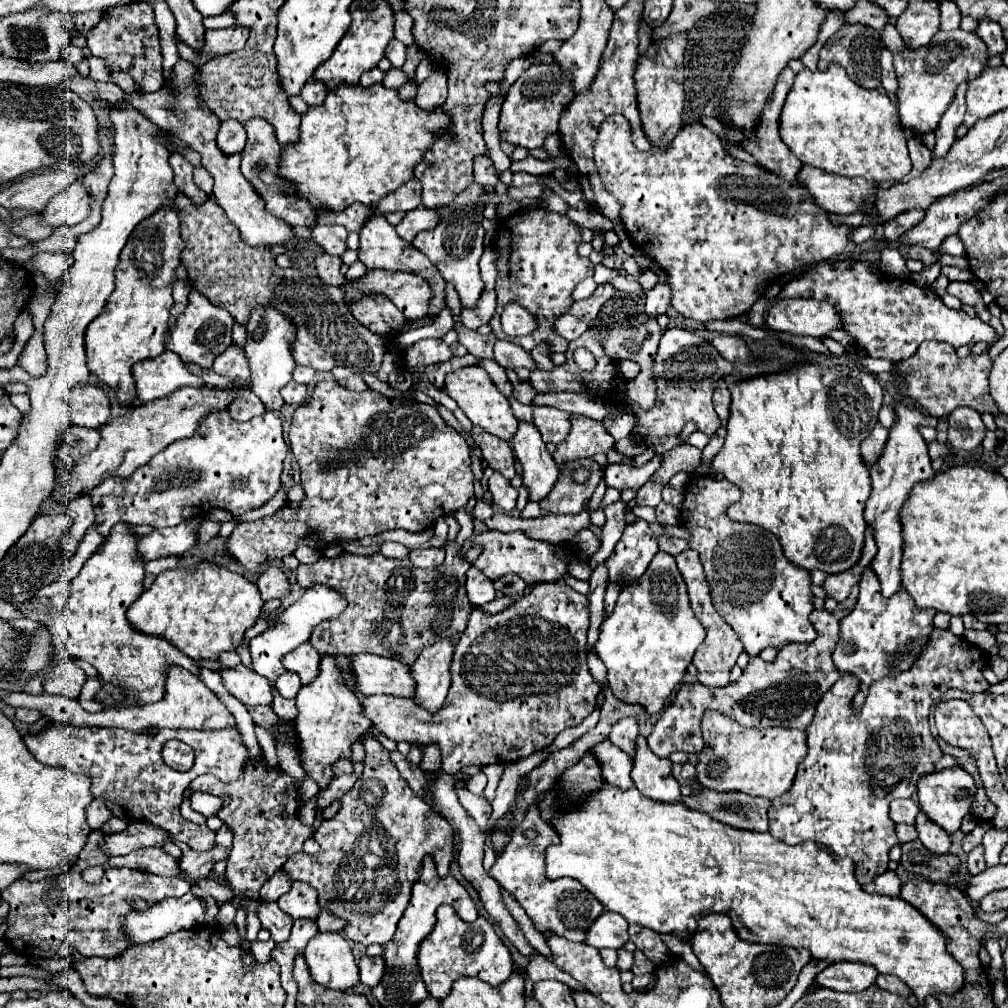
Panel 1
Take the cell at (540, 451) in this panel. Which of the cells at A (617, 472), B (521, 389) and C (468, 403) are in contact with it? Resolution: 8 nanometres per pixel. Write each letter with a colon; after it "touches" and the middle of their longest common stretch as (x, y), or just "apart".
A: apart
B: apart
C: touches (515, 431)

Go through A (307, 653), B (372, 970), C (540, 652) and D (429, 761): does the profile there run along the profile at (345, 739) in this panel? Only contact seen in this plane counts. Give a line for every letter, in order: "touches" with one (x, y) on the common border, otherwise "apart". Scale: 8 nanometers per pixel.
A: touches (317, 673)
B: apart
C: touches (365, 714)
D: apart

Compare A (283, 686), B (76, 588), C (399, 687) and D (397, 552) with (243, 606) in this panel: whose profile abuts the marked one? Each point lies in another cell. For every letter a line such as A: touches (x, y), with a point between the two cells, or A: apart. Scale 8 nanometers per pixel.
A: apart
B: touches (155, 634)
C: apart
D: apart

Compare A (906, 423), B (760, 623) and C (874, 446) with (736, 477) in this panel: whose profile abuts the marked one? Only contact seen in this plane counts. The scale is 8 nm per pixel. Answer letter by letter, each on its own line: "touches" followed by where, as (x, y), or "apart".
A: touches (869, 496)
B: touches (760, 526)
C: touches (860, 446)

